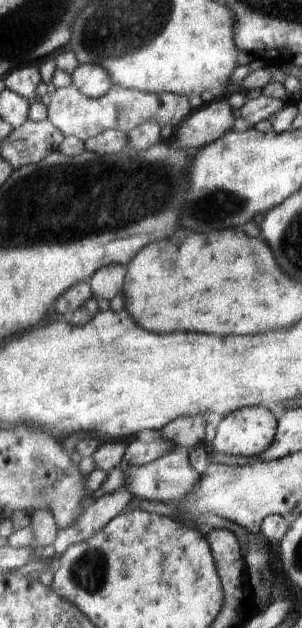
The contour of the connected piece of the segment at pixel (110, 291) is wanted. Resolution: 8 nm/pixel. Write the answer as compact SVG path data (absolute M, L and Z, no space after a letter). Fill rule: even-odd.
M115 264L99 269L88 282L93 290L93 296L97 300L111 300L117 297L125 284L127 269L125 265Z

